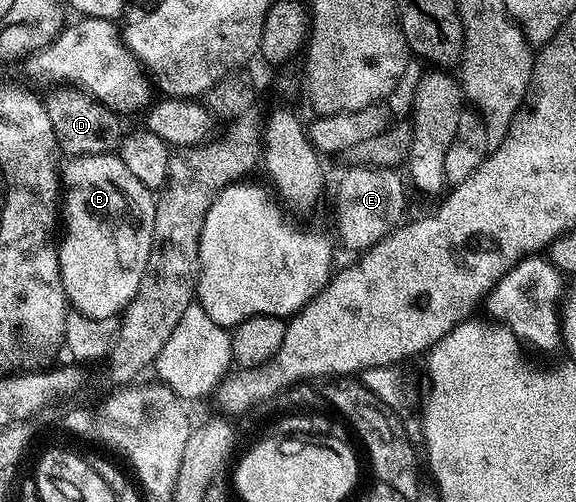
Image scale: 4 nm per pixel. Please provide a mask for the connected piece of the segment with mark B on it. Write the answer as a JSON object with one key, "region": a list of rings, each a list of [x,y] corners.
{"region":[[[116,153],[96,154],[95,156],[83,156],[82,158],[69,158],[63,166],[63,233],[59,238],[59,272],[63,280],[65,297],[76,313],[88,318],[103,318],[113,320],[124,311],[125,305],[132,300],[139,288],[139,280],[143,280],[143,272],[147,268],[147,256],[153,247],[153,229],[155,228],[155,208],[157,200],[154,191],[148,190],[143,184],[139,184],[138,178],[131,176],[127,164]]]}

